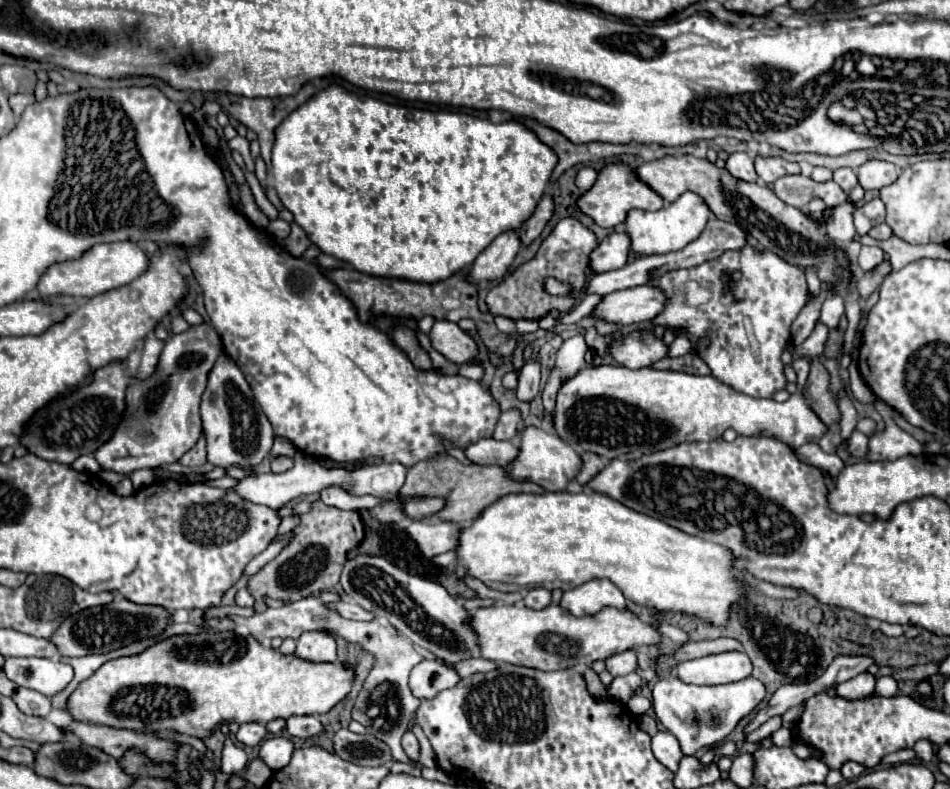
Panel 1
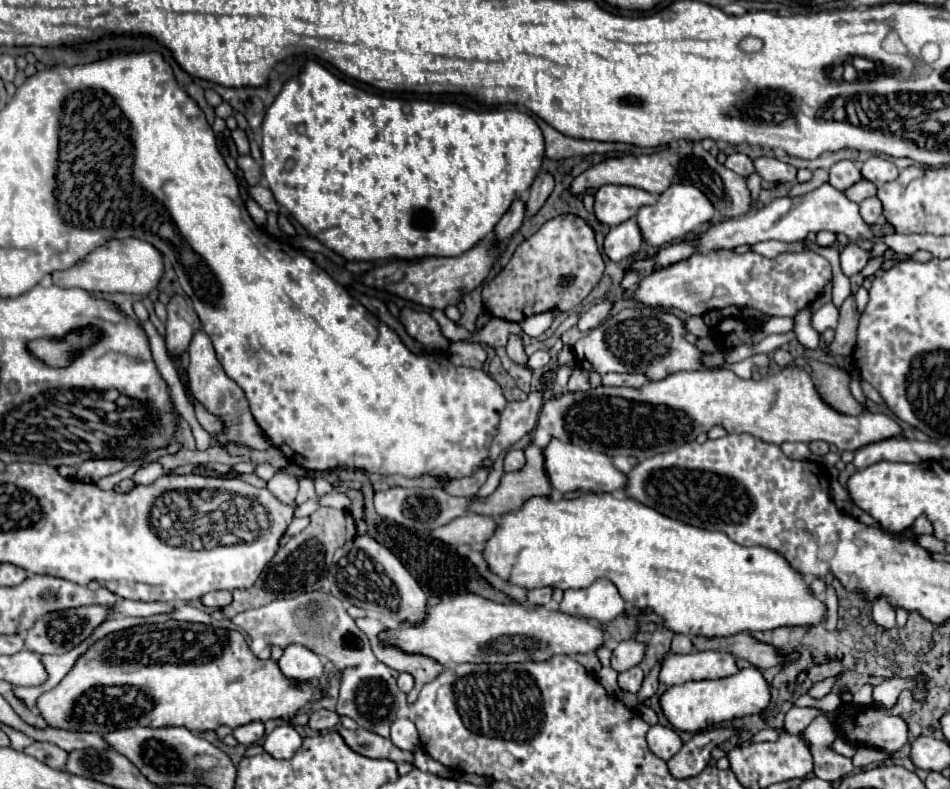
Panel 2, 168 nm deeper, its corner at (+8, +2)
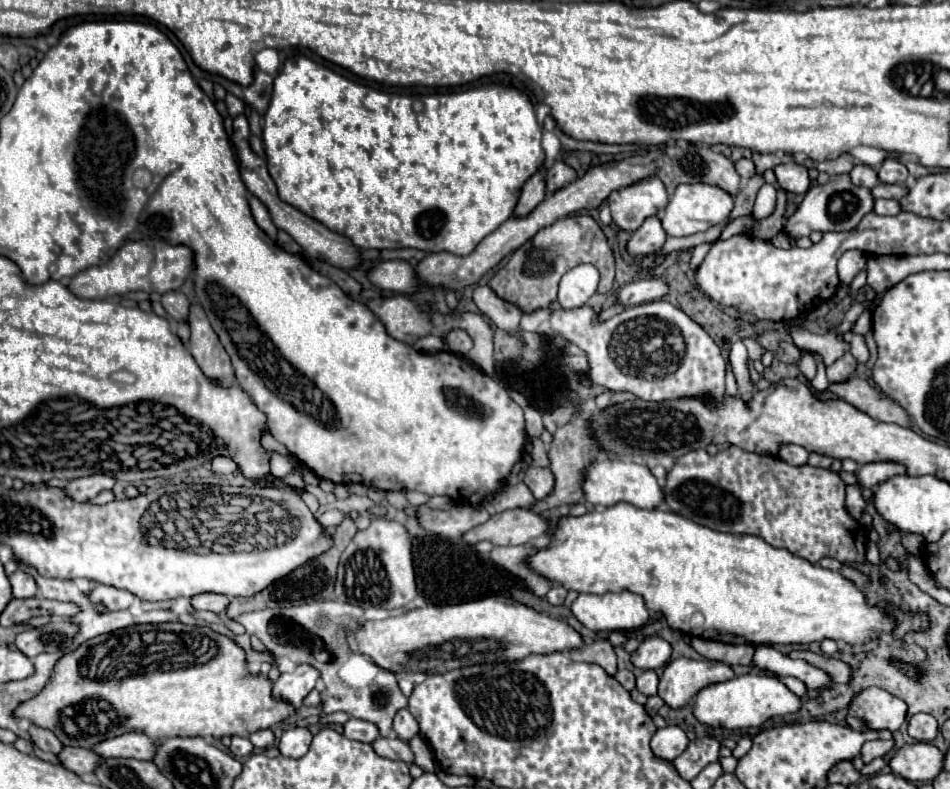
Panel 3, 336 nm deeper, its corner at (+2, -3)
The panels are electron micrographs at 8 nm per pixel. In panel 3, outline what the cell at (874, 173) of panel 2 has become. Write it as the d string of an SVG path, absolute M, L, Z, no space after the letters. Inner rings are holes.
M887 157L883 161L883 165L877 169L877 175L879 175L879 181L881 183L905 183L907 177L909 177L909 171L897 159Z

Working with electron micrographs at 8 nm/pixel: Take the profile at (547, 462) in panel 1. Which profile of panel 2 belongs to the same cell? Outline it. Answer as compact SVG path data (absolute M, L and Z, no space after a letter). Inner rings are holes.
M553 438L545 448L543 448L543 458L545 458L545 474L551 482L551 488L565 494L571 490L591 490L591 492L613 492L625 488L625 474L619 472L613 464L611 458L595 452L595 450L585 450L575 444L565 444L557 438Z

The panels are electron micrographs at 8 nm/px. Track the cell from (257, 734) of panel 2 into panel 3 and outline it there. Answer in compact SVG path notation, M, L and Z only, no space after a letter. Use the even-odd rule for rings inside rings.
M261 729L261 731L251 733L249 741L251 741L255 747L259 747L259 749L267 749L267 747L273 747L273 743L275 743L275 735L273 735L271 729Z

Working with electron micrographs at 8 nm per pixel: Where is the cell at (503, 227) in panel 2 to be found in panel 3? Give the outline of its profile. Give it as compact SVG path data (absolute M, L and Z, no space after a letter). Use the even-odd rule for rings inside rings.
M539 167L537 173L533 173L529 177L529 181L523 185L519 203L515 207L515 215L517 217L529 215L545 199L545 195L547 195L547 191L545 191L545 167Z

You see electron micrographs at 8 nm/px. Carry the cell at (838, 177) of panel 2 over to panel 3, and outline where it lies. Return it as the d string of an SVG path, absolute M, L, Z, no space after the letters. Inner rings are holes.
M855 165L853 171L849 173L851 175L851 181L853 185L861 185L861 187L875 187L879 183L877 179L877 171L869 165Z

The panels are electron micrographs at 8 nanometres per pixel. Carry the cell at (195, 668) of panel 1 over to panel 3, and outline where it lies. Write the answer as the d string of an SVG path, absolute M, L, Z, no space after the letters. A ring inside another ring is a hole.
M183 623L129 625L125 629L87 639L71 653L63 655L53 669L53 679L29 701L17 705L15 719L29 719L37 727L49 729L63 745L95 747L105 739L139 731L151 739L169 737L233 737L269 729L295 713L295 707L271 697L273 683L253 677L247 671L245 653L229 637Z

